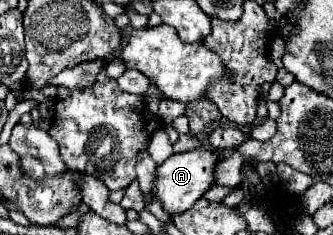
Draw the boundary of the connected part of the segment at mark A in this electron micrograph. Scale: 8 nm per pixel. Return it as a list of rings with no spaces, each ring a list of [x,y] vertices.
[[[203,147],[171,155],[163,165],[157,167],[157,189],[153,191],[153,193],[157,193],[155,199],[159,199],[163,203],[165,211],[169,215],[191,209],[193,203],[197,199],[201,199],[215,185],[213,171],[215,171],[217,163],[219,163],[219,155],[215,151],[209,151]]]

